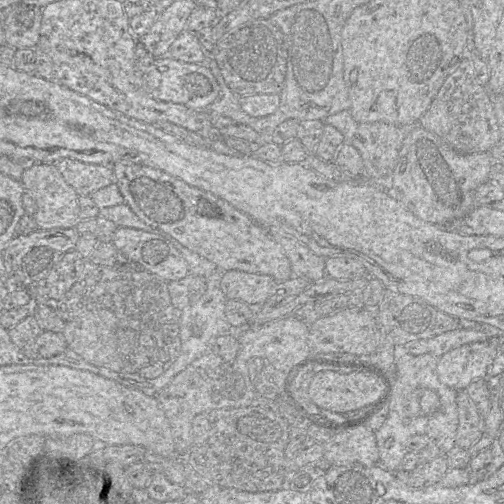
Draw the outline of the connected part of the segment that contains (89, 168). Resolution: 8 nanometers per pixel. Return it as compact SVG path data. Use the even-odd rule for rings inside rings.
M64 158L56 163L64 180L78 193L90 196L95 191L114 183L111 166Z

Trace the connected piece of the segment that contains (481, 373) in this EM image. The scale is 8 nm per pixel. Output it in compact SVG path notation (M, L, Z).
M501 336L452 349L437 359L438 378L449 388L462 391L472 381L486 376L501 349Z

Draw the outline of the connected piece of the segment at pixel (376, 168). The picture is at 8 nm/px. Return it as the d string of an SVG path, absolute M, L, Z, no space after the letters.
M350 110L330 115L323 122L335 127L343 135L344 141L359 151L364 165L364 175L368 181L386 191L394 191L393 174L399 162L404 139L411 131L411 125L399 126L385 122L361 123L353 118Z

